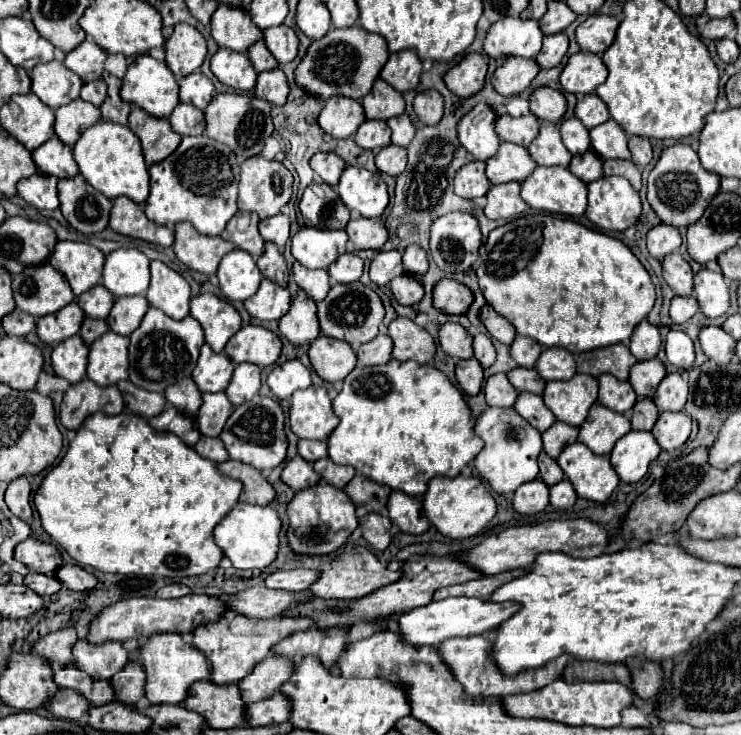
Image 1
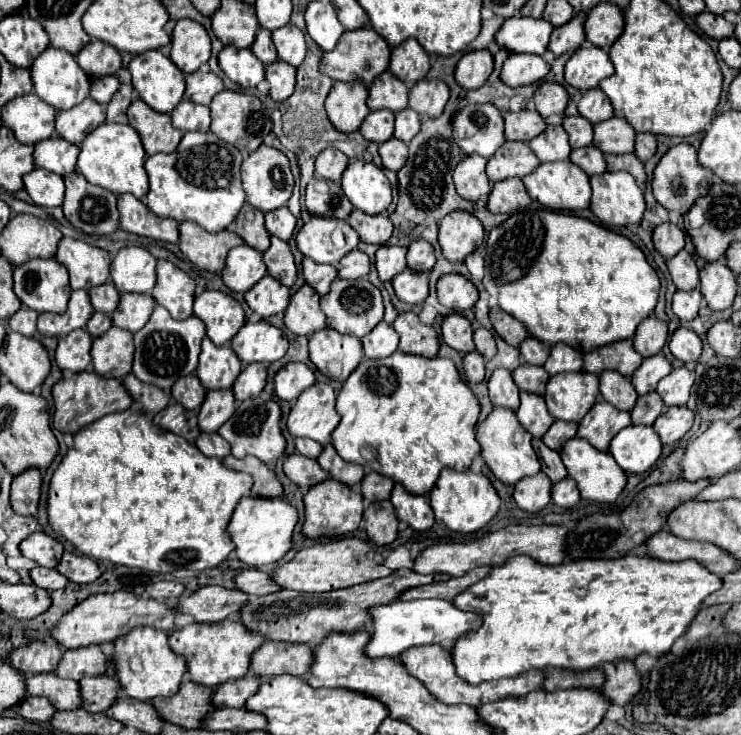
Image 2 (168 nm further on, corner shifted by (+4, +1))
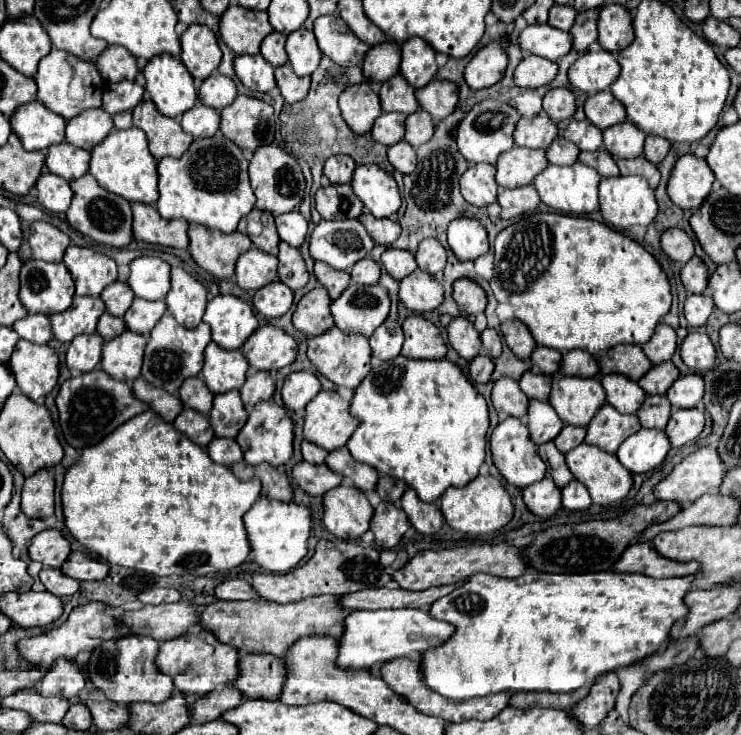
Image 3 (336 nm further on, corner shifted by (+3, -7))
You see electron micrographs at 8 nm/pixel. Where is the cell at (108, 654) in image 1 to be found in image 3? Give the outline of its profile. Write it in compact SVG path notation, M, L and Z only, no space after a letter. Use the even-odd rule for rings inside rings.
M57 659L53 667L39 681L37 691L45 697L65 697L73 699L85 687L85 675L73 661Z

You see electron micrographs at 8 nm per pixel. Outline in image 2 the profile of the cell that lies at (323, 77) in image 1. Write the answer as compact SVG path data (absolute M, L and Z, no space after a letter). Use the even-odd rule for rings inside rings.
M362 27L362 29L346 31L346 35L342 35L338 39L338 43L332 51L324 51L318 71L322 75L330 77L332 81L362 81L362 83L370 85L380 73L386 71L388 61L390 61L388 43L370 27Z

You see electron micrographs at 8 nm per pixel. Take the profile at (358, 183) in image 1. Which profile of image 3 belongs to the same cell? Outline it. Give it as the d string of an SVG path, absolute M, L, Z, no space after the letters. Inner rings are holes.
M359 165L351 185L363 205L379 219L393 217L401 207L397 181L379 165Z

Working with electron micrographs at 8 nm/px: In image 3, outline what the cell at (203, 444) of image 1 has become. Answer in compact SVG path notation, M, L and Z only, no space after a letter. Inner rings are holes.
M215 437L211 441L211 445L207 447L207 453L215 463L221 463L227 467L231 467L243 459L243 451L241 451L239 443L235 439L225 439L225 437Z

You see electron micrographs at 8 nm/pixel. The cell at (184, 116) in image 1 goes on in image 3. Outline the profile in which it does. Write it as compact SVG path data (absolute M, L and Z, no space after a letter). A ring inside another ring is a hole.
M195 105L191 107L183 117L181 117L181 125L187 133L191 133L193 137L213 137L219 129L219 121L221 115L217 109L207 107L207 105Z

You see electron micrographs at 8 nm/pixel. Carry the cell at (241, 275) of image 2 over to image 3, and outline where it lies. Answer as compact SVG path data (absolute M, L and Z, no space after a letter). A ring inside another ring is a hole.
M249 249L237 261L235 275L237 283L245 291L261 289L263 285L271 283L277 277L277 257L263 253L259 249Z

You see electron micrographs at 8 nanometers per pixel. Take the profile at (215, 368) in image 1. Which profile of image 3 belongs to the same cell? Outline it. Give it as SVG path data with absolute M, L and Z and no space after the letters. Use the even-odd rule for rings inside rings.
M213 341L207 345L201 377L213 393L241 389L247 379L247 371L249 361L241 353L241 349L223 349Z

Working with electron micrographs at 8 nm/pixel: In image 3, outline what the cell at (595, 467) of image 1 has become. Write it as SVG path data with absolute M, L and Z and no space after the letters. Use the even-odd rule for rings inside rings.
M581 443L579 447L575 447L575 449L573 449L571 453L567 453L565 457L567 457L567 465L569 465L571 473L575 475L575 479L579 479L579 481L589 489L593 503L611 505L611 503L615 503L615 501L621 501L621 499L629 493L629 489L631 489L631 485L633 485L633 475L631 475L631 471L627 471L627 469L619 463L617 455L607 453L607 451L603 451L603 449L595 447L595 445Z

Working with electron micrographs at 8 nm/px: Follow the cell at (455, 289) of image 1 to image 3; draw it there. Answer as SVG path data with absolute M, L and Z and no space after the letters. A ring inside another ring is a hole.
M457 279L453 283L453 299L457 301L459 309L467 315L475 315L479 311L485 311L487 307L487 295L481 289L479 283L471 279Z

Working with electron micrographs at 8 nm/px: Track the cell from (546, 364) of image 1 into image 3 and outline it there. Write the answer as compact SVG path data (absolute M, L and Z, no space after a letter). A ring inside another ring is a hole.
M575 349L571 353L565 353L561 363L561 375L577 375L577 377L595 377L599 373L599 363L593 355L589 355L583 349Z

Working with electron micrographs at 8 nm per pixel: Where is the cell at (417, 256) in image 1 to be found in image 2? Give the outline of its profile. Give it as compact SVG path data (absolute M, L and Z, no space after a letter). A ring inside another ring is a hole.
M414 239L410 245L408 245L408 253L406 253L406 261L408 261L408 267L418 271L418 273L428 273L434 263L436 263L436 257L434 257L434 249L428 241L422 241L422 239Z

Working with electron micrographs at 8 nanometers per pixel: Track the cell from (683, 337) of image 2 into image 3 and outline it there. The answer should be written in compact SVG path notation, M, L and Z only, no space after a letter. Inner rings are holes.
M689 333L681 345L681 359L689 369L693 369L697 373L705 373L707 369L711 369L715 365L717 349L711 343L709 335Z

